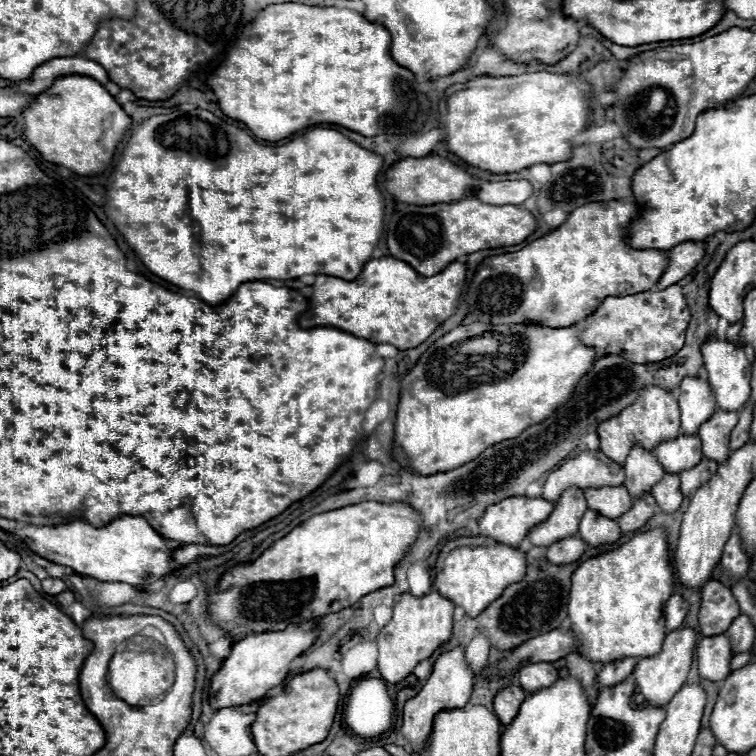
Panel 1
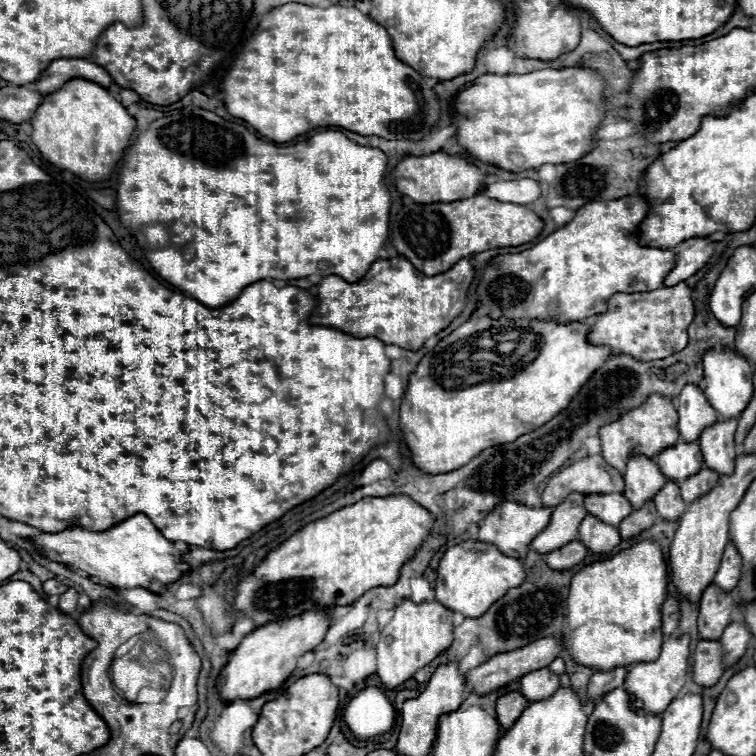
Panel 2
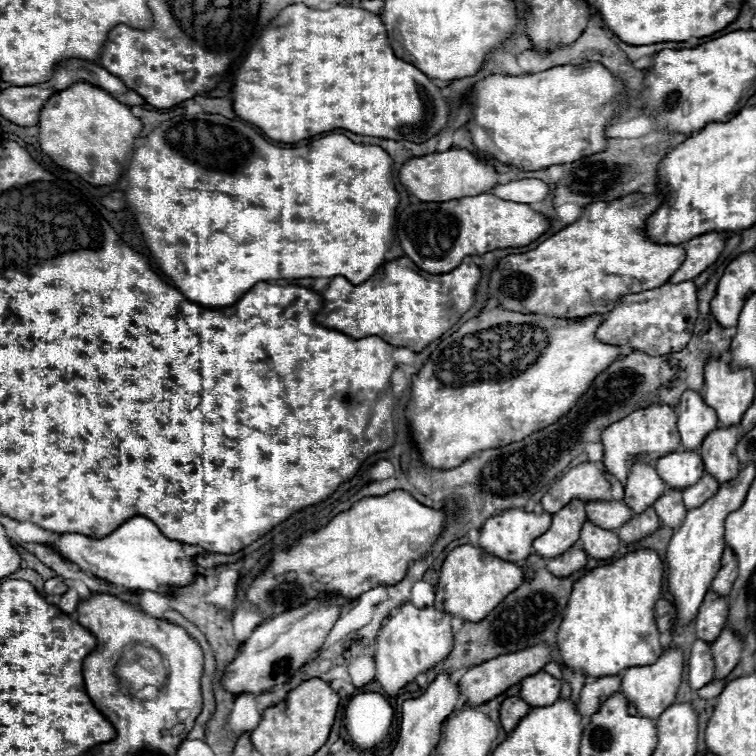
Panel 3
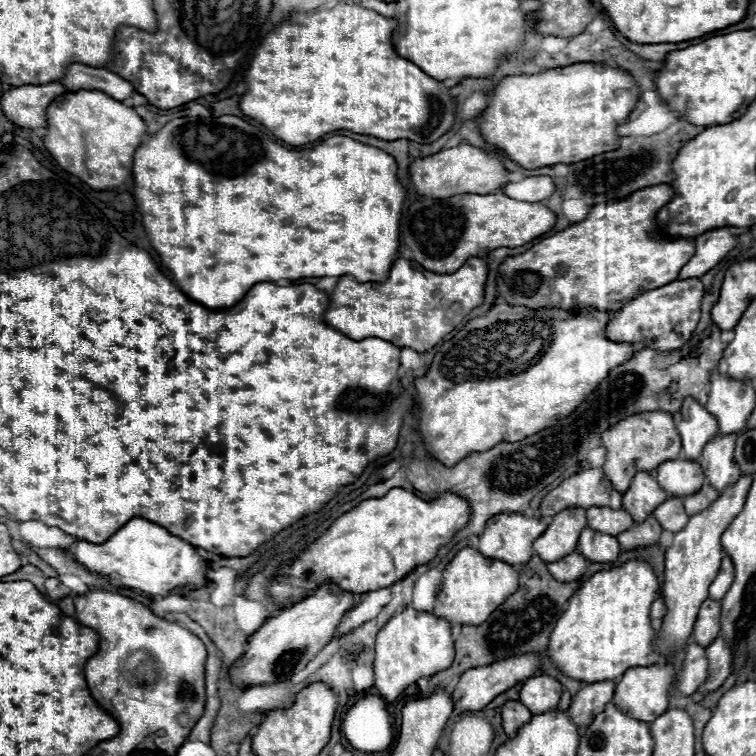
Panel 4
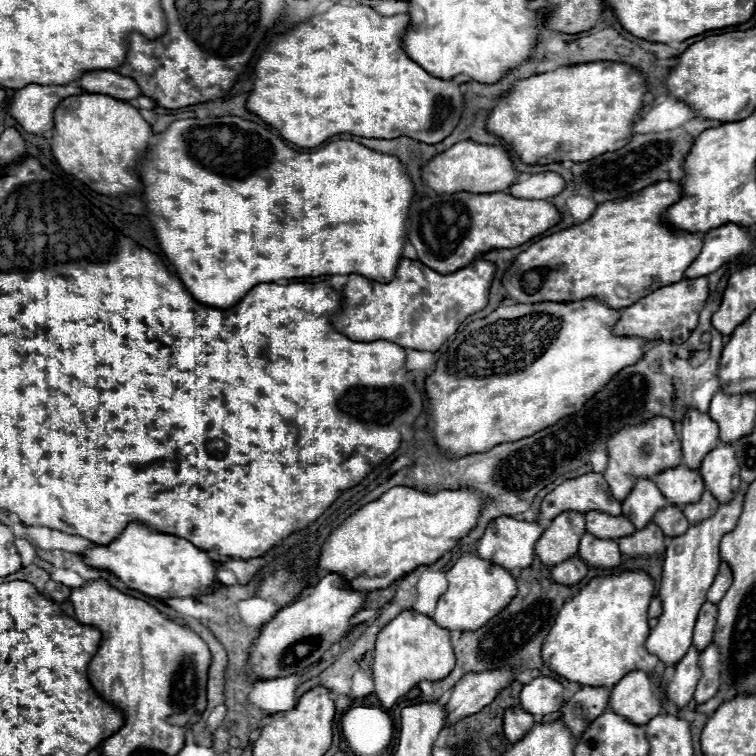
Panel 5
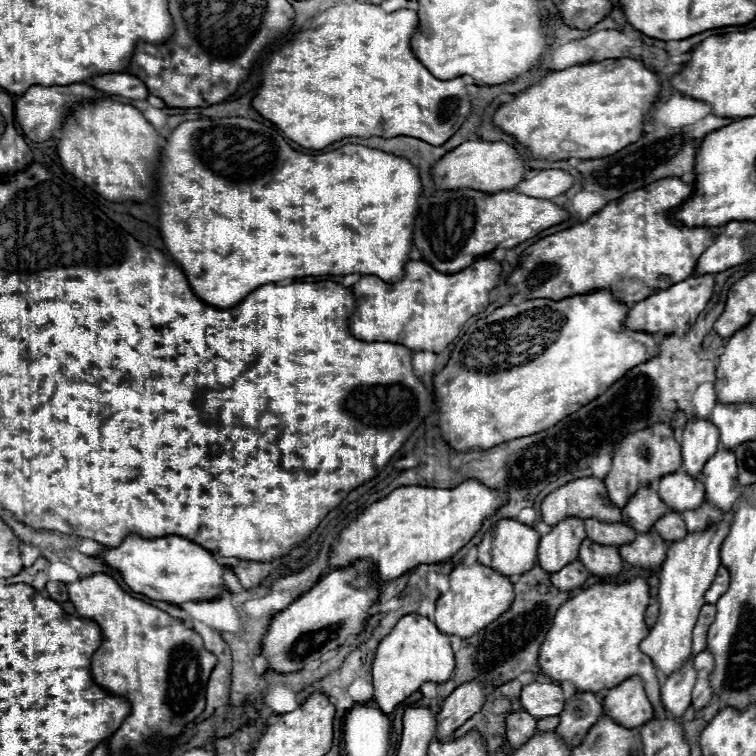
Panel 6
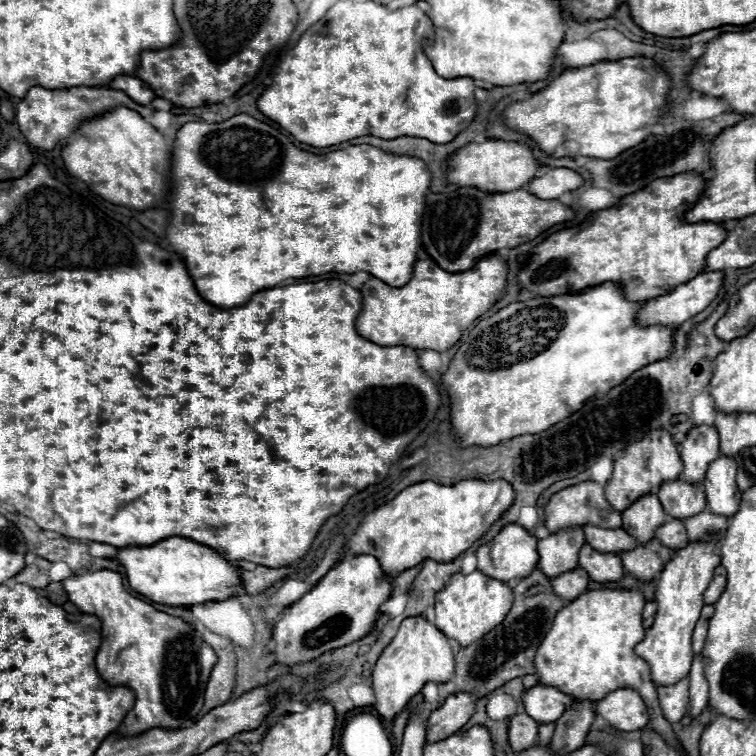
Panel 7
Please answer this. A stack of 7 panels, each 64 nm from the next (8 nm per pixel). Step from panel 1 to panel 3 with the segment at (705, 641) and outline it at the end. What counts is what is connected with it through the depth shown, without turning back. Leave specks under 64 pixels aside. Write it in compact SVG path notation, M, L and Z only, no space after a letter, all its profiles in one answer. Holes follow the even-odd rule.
M696 640L692 644L688 660L688 684L692 690L706 686L714 678L714 660L710 656L710 644Z

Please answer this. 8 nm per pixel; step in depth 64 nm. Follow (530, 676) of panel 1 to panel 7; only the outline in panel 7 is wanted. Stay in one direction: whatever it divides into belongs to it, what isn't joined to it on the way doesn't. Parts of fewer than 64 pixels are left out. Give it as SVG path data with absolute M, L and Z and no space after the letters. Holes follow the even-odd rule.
M540 684L526 690L522 700L524 700L524 708L528 716L534 718L538 724L556 722L574 702L570 696L562 694L560 690L540 686Z

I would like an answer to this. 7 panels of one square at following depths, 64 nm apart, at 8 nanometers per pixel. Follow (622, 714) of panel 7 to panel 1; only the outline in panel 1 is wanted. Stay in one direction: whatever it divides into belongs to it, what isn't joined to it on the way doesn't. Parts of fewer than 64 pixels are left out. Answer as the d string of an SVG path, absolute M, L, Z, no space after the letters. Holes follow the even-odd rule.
M680 628L670 634L666 634L666 640L662 644L662 650L654 658L642 658L638 660L632 678L634 678L634 688L638 694L644 696L648 706L666 706L668 700L686 684L686 676L690 672L692 664L692 654L696 646L696 634L692 628Z

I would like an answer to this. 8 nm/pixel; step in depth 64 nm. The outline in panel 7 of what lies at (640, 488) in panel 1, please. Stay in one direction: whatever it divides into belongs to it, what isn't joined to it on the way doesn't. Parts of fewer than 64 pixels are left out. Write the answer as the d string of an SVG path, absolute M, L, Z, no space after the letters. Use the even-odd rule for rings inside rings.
M646 494L622 512L622 520L624 520L622 528L630 536L634 536L638 544L646 544L654 538L656 528L672 518L664 512L660 500L656 500L654 494Z

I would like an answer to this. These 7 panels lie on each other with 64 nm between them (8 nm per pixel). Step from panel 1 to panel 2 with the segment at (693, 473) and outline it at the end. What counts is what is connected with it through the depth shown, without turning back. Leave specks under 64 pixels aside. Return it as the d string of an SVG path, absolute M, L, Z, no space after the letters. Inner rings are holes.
M702 468L696 476L690 476L688 480L684 480L680 484L682 498L684 498L686 504L692 504L694 500L708 494L716 484L718 484L718 474L712 472L710 468Z

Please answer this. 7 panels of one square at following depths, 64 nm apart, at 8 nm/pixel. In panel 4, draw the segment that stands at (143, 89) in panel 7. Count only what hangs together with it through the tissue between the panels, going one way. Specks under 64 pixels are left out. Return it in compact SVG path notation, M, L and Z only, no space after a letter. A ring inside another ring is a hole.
M72 64L60 82L70 90L98 90L116 100L126 100L134 94L134 86L128 80L106 68L92 68L84 64Z

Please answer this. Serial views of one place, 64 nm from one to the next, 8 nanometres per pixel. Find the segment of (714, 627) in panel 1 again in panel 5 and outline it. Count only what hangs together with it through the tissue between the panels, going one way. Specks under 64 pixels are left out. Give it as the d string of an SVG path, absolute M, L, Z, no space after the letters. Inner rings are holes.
M706 602L700 610L696 626L694 626L694 646L696 646L696 650L704 650L710 644L712 632L714 632L714 626L716 626L716 616L718 616L716 604Z

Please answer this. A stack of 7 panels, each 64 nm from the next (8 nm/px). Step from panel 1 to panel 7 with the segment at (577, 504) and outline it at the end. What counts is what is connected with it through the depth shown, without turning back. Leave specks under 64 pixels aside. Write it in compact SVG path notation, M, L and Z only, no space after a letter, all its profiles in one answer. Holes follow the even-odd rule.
M582 528L564 530L538 542L538 568L552 580L578 566L578 552L584 546Z

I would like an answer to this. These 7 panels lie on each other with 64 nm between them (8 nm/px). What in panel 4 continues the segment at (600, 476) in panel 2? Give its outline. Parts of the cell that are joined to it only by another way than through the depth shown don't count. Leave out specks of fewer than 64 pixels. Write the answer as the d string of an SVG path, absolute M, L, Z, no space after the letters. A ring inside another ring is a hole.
M590 468L566 478L560 486L550 490L540 504L540 512L544 518L548 518L570 506L584 510L592 506L618 510L622 508L622 494L618 494L612 484L608 484L608 478L602 470Z

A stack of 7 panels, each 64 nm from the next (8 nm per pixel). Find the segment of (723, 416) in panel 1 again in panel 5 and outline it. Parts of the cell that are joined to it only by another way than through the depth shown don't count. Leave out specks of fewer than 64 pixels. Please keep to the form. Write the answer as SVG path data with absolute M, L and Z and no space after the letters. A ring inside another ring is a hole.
M720 444L714 448L700 466L700 474L704 478L706 488L712 492L712 496L726 504L734 498L736 490L740 488L740 468L736 464L734 446L732 444Z

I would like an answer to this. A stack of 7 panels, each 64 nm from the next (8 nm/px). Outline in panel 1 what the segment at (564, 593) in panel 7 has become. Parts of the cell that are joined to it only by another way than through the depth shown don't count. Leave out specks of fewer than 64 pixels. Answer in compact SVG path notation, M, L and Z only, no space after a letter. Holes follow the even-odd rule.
M564 538L564 540L556 542L556 544L552 544L548 548L546 556L548 556L548 560L552 564L562 566L562 564L572 564L572 562L580 560L584 550L586 550L584 540L580 540L580 538Z

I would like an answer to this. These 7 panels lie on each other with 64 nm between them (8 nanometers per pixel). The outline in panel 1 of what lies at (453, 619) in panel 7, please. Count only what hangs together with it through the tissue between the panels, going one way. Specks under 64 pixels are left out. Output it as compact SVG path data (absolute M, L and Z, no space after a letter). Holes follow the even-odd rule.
M484 536L456 538L442 548L434 572L434 588L440 592L440 596L448 598L454 606L464 608L468 616L478 616L492 600L502 596L508 584L516 584L524 578L526 556L516 548L508 548Z

